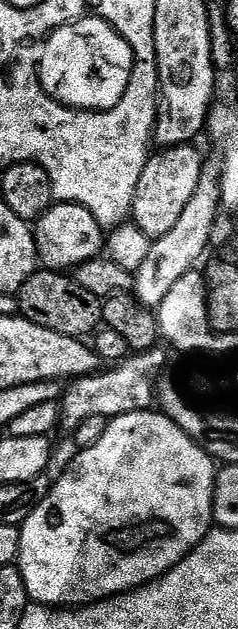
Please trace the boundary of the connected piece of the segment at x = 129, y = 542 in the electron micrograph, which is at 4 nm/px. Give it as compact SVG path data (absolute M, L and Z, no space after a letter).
M136 410L130 414L120 414L110 421L107 432L103 432L102 438L97 443L91 444L91 448L86 450L77 450L74 455L73 463L62 472L61 479L58 482L56 479L50 485L49 495L43 500L43 504L39 504L39 508L35 508L35 512L31 512L28 520L19 527L21 531L19 565L30 603L48 608L80 608L90 606L92 602L101 602L104 598L114 598L116 594L126 594L136 586L144 586L147 582L162 578L167 571L175 568L175 564L182 562L207 537L214 525L214 459L192 438L188 438L164 412Z

